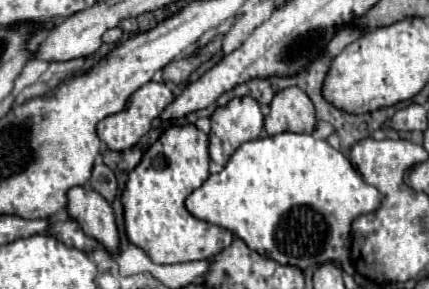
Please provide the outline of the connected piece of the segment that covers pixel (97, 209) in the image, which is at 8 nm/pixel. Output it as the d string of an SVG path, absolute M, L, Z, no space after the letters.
M89 185L73 187L69 191L67 213L71 219L75 219L81 225L85 235L101 243L107 253L119 251L119 233L117 233L113 209Z

